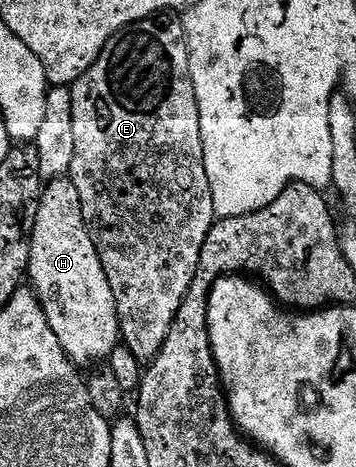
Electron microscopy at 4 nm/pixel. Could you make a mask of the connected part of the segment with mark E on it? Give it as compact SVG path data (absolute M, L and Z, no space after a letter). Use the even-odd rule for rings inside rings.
M157 16L144 18L127 26L110 39L96 63L77 82L73 82L70 89L74 100L74 160L70 180L74 188L78 188L78 196L82 200L82 216L91 226L92 238L96 241L96 251L102 260L106 280L110 280L110 288L114 292L123 345L127 346L140 363L148 364L158 356L162 344L166 344L170 324L174 324L174 316L178 316L178 308L194 280L194 272L202 256L202 244L206 244L206 236L212 223L217 221L214 196L210 192L210 180L206 176L198 100L190 76L190 56L183 21L176 16Z

